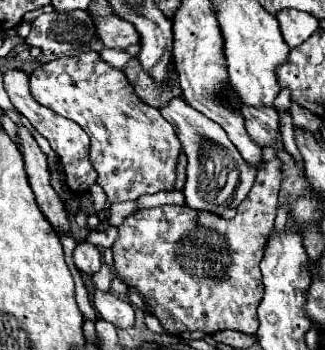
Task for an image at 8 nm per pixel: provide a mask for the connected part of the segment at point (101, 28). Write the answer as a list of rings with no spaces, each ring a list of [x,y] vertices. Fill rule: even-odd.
[[[105,16],[95,20],[97,24],[97,34],[103,40],[103,44],[107,48],[119,48],[119,50],[127,50],[131,46],[139,46],[141,38],[139,32],[133,28],[131,22],[117,18],[117,16]]]

